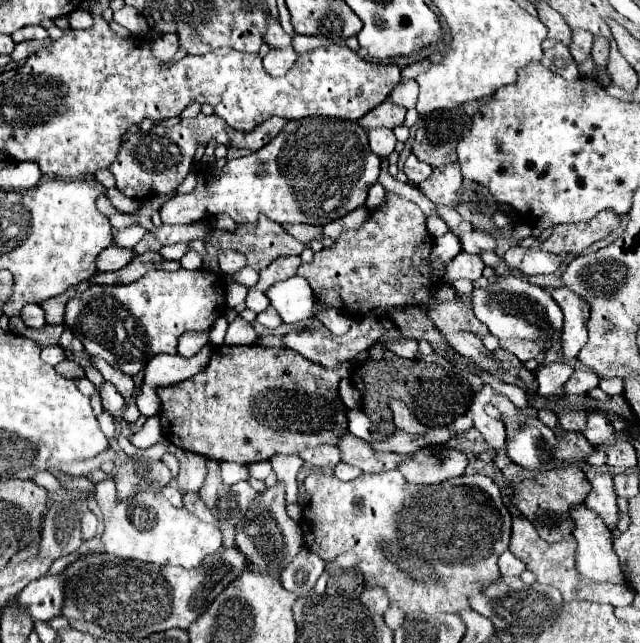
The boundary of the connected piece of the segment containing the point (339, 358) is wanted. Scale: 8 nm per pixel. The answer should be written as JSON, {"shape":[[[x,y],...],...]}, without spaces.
{"shape":[[[312,318],[308,328],[300,330],[300,332],[298,332],[298,330],[292,330],[292,332],[284,334],[284,336],[282,336],[282,342],[284,342],[286,348],[298,352],[302,358],[308,358],[310,362],[320,364],[320,366],[324,366],[324,368],[334,368],[334,366],[338,366],[338,364],[342,364],[342,362],[352,360],[356,354],[368,350],[368,348],[380,338],[382,332],[384,332],[384,326],[382,326],[380,322],[376,322],[374,318],[362,318],[362,320],[356,320],[346,334],[336,336],[336,334],[332,334],[320,320]]]}

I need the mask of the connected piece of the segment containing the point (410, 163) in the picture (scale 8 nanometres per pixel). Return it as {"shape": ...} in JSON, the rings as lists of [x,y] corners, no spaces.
{"shape":[[[410,154],[404,162],[404,172],[412,184],[420,184],[432,174],[432,168],[426,162],[420,162],[414,154]]]}

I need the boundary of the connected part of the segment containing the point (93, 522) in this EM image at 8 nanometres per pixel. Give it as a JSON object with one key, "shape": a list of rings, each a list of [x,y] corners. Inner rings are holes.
{"shape":[[[84,512],[84,516],[82,516],[82,534],[84,534],[84,540],[92,538],[96,534],[96,528],[98,528],[98,520],[96,520],[94,512]]]}

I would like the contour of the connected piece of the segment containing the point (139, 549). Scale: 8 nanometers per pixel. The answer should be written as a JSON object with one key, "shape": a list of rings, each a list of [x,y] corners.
{"shape":[[[140,492],[134,498],[118,502],[110,522],[102,532],[104,552],[118,558],[152,562],[158,566],[196,568],[208,554],[222,546],[222,534],[216,526],[200,522],[186,508],[172,506],[160,492]]]}

